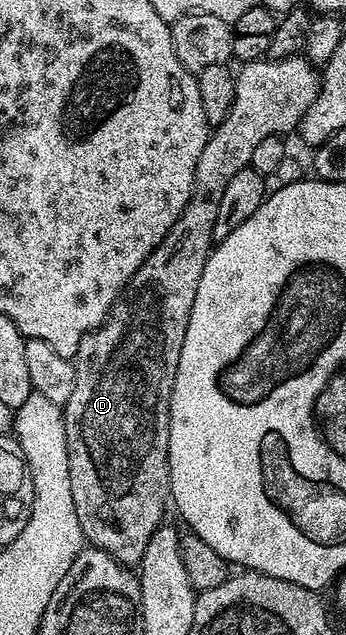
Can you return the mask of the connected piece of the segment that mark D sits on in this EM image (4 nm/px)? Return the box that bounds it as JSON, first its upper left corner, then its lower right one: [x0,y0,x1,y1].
[62,54,320,566]

